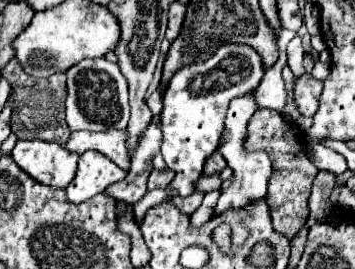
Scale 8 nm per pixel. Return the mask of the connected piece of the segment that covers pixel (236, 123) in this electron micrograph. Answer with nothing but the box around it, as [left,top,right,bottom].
[213,89,271,216]

